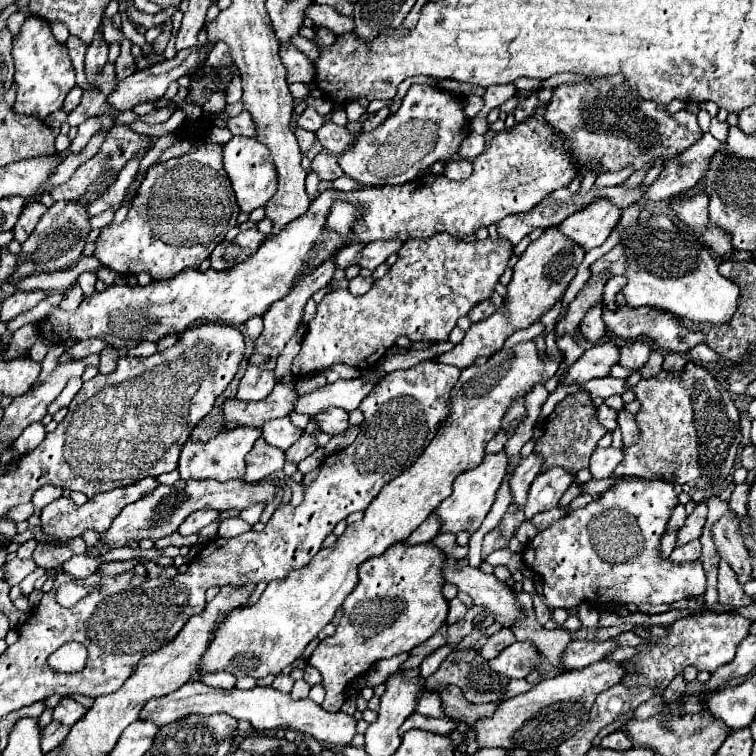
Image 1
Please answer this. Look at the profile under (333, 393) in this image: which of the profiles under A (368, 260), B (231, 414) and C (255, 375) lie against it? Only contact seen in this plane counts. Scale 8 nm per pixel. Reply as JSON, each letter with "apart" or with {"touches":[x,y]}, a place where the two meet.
{"A":"apart","B":{"touches":[294,402]},"C":"apart"}

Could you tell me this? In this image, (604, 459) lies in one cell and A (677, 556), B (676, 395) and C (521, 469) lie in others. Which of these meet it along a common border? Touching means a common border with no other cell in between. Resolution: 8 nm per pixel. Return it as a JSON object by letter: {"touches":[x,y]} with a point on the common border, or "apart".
{"A":"apart","B":{"touches":[619,463]},"C":"apart"}

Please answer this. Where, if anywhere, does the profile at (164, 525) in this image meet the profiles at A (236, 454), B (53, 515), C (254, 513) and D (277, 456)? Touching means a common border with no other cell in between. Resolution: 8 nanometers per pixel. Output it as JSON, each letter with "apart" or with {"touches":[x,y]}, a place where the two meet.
{"A":{"touches":[211,478]},"B":{"touches":[125,506]},"C":{"touches":[253,504]},"D":{"touches":[253,482]}}

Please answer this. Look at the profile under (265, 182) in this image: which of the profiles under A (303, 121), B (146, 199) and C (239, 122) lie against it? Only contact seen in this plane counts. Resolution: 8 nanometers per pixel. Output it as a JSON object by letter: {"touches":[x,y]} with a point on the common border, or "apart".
{"A":"apart","B":{"touches":[229,179]},"C":{"touches":[244,136]}}

